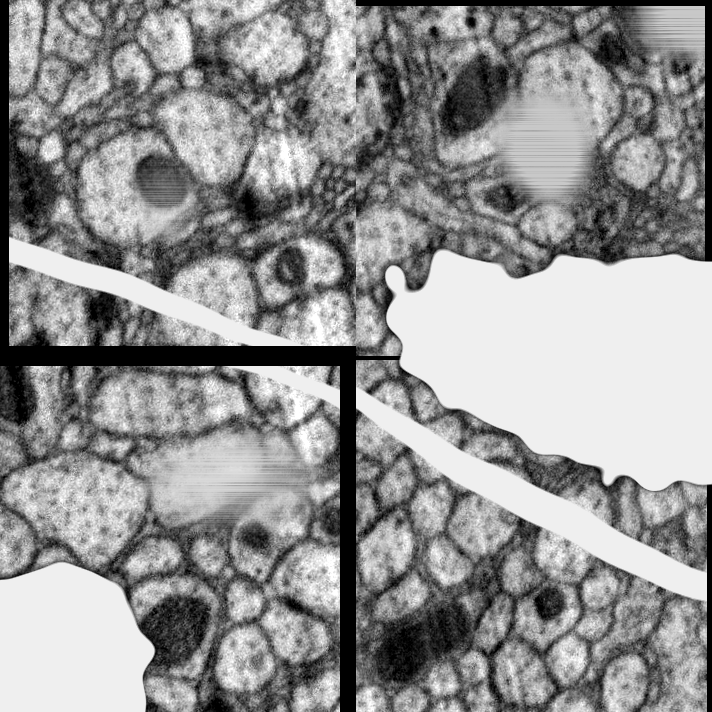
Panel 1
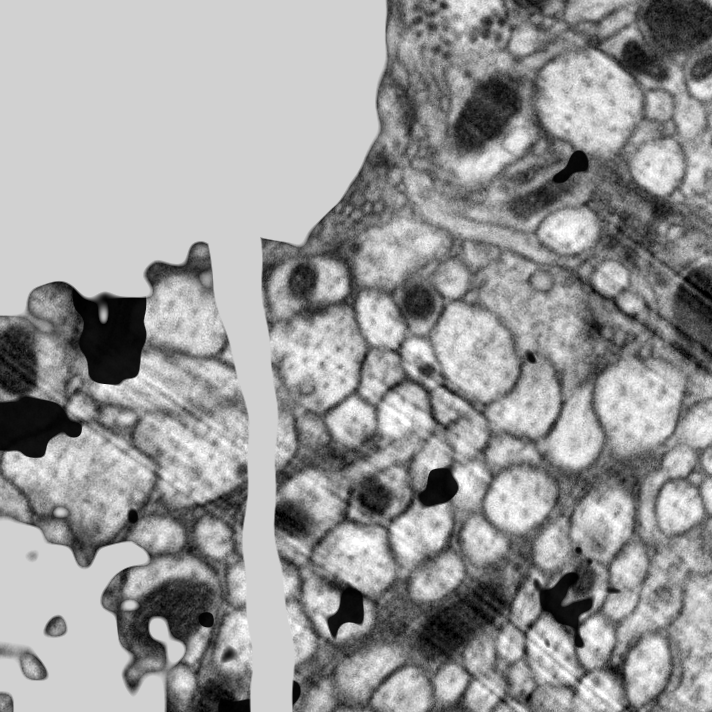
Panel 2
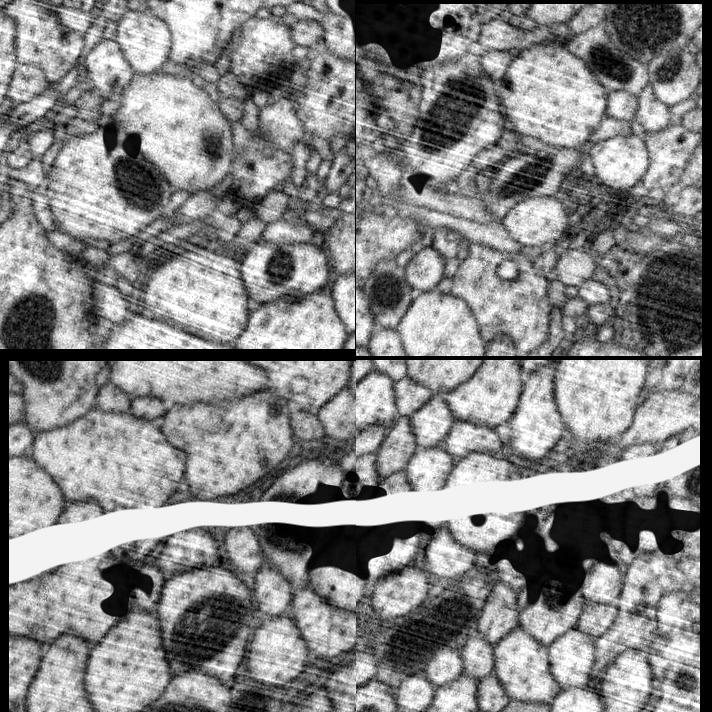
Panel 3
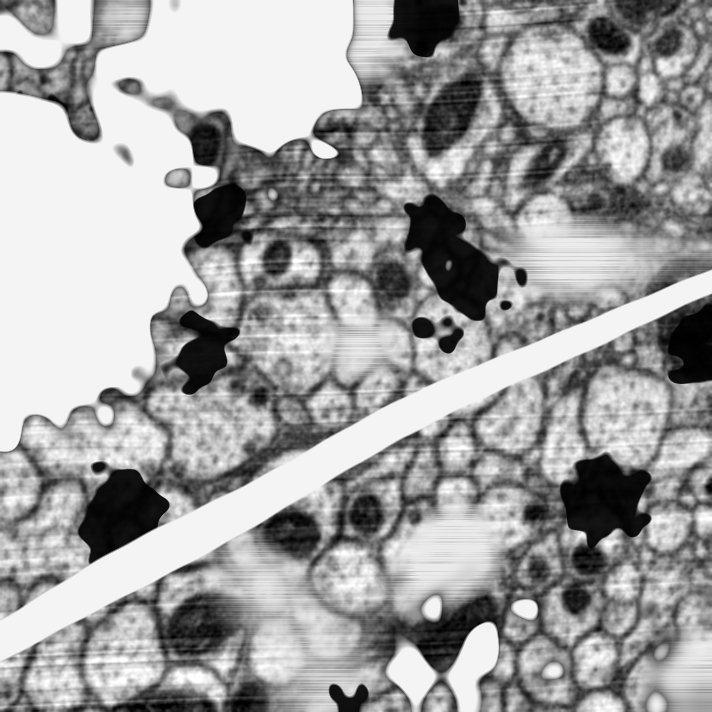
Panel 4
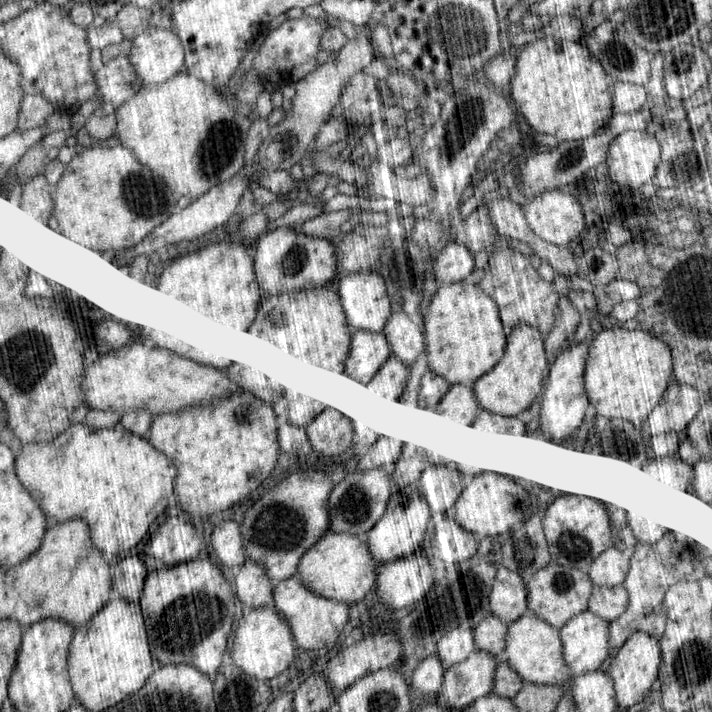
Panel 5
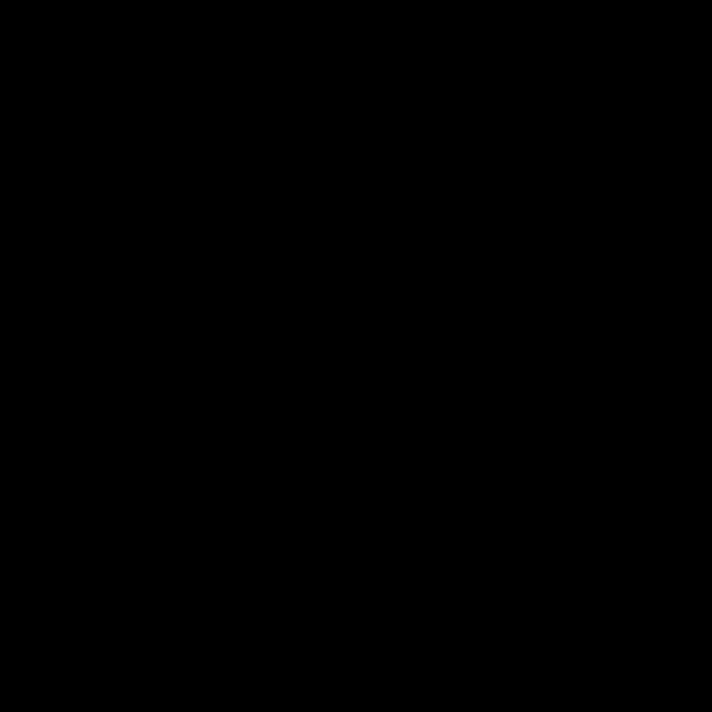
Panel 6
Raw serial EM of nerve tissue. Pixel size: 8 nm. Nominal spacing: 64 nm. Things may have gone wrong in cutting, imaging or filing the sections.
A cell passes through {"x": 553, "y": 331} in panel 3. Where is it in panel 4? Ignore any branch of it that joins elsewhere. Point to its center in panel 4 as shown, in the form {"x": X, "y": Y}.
{"x": 560, "y": 378}

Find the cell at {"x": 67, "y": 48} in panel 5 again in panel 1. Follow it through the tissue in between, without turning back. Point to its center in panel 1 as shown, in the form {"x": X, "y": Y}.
{"x": 58, "y": 38}

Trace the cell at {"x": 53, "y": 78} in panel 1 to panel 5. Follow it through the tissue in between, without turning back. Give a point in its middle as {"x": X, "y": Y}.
{"x": 35, "y": 108}

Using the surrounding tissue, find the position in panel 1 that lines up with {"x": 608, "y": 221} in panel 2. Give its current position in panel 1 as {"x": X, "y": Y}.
{"x": 586, "y": 214}

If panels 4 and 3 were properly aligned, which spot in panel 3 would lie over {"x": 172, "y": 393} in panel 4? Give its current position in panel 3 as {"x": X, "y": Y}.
{"x": 189, "y": 411}

